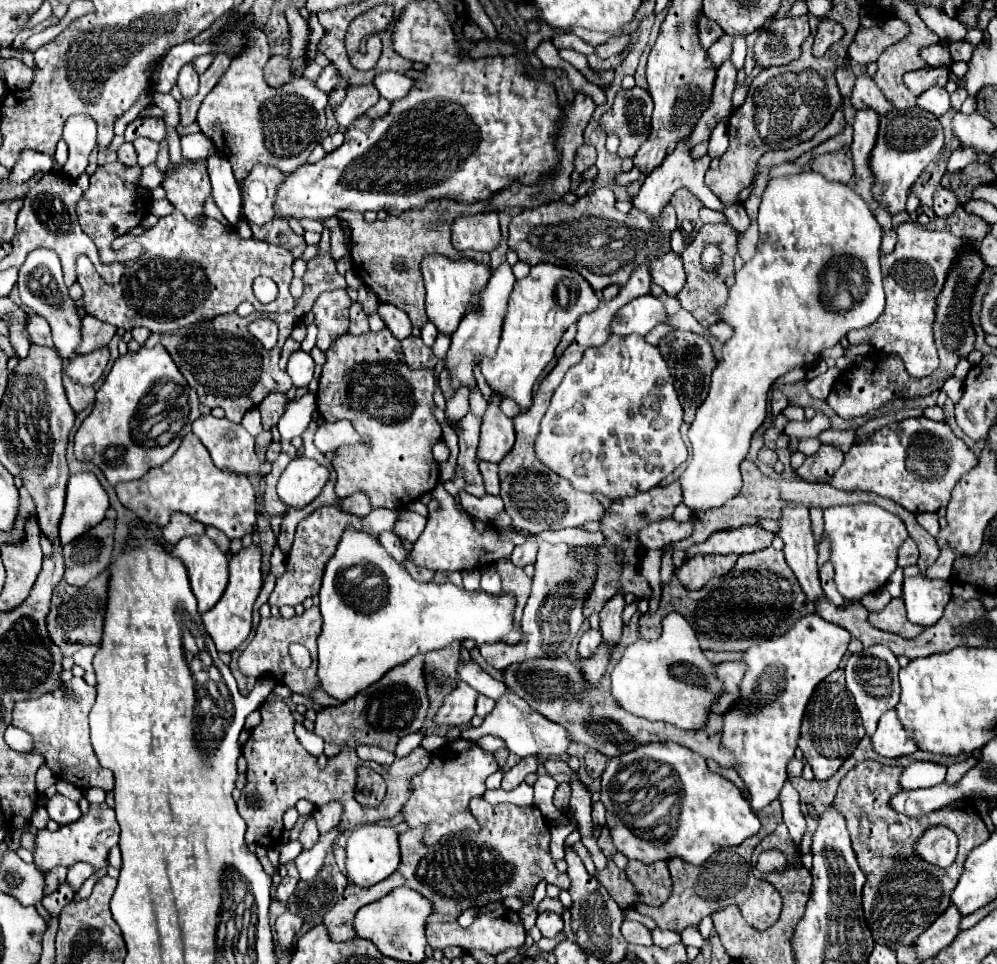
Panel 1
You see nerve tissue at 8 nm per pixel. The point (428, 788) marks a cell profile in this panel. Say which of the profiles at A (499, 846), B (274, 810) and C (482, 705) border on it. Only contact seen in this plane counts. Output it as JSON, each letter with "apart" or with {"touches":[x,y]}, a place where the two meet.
{"A":{"touches":[458,831]},"B":{"touches":[412,779]},"C":"apart"}

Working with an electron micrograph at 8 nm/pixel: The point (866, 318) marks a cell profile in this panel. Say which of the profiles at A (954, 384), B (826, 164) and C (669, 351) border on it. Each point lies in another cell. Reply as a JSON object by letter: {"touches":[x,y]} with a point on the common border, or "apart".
{"A":"apart","B":{"touches":[828,179]},"C":{"touches":[707,392]}}

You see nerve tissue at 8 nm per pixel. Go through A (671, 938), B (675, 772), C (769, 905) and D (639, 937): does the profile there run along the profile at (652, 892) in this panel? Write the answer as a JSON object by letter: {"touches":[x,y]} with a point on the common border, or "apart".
{"A":"apart","B":{"touches":[645,863]},"C":{"touches":[668,897]},"D":"apart"}

